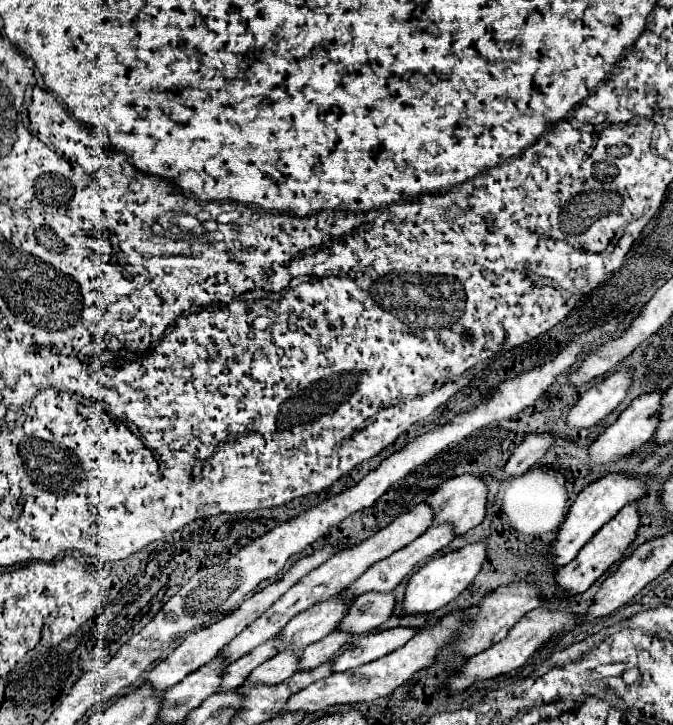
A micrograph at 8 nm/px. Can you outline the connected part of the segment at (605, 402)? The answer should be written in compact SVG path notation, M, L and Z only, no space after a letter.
M628 369L618 371L608 379L596 383L594 387L590 387L586 393L580 395L578 403L570 409L566 417L566 425L570 429L588 429L600 423L626 397L630 383L632 373Z

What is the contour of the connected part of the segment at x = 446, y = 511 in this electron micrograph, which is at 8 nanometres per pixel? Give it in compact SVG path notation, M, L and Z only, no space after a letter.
M460 475L444 481L426 499L434 513L434 523L450 523L456 537L482 523L486 513L486 483L476 475Z

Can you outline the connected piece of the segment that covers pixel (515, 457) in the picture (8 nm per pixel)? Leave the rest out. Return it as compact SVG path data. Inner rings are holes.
M528 435L510 455L510 459L504 465L506 477L518 477L524 475L532 465L556 443L552 435Z

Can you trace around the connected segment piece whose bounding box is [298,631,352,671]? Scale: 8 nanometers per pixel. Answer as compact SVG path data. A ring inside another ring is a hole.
M332 631L330 635L326 635L326 637L320 639L318 643L308 645L308 647L302 651L300 659L298 659L298 671L312 671L312 669L316 669L318 665L328 663L328 661L334 657L334 653L336 653L342 645L346 645L350 639L352 639L352 635L346 635L346 633L340 633L340 631Z

